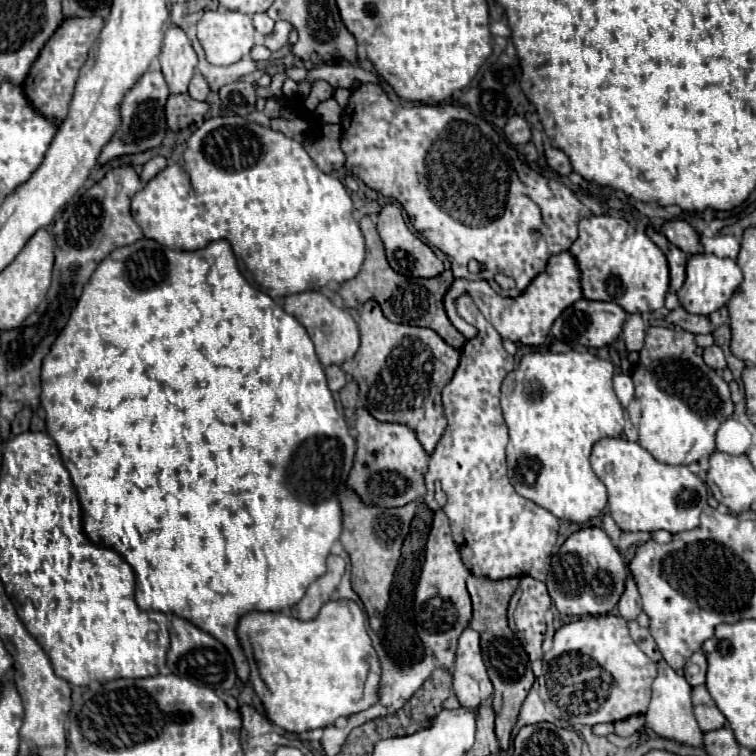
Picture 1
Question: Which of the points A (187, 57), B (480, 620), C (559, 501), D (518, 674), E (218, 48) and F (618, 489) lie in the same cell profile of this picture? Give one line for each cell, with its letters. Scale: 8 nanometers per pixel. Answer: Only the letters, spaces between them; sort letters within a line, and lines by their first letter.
A
B D
C
E
F

